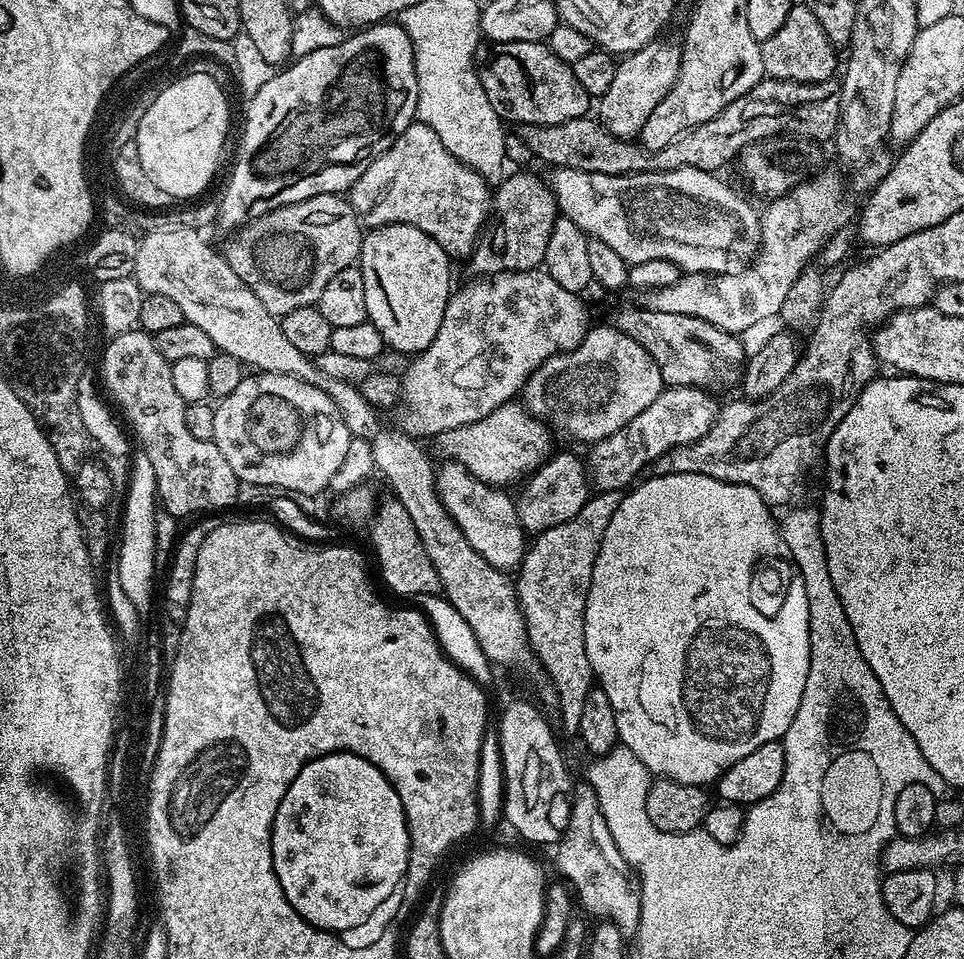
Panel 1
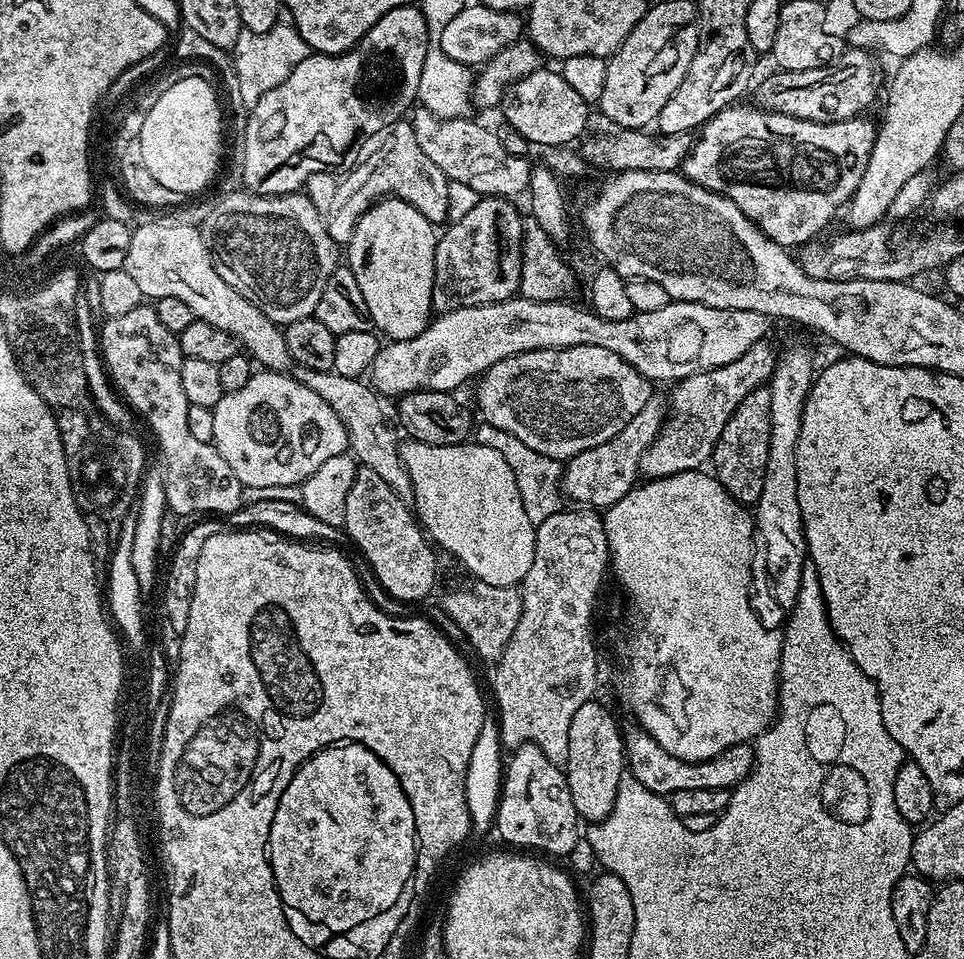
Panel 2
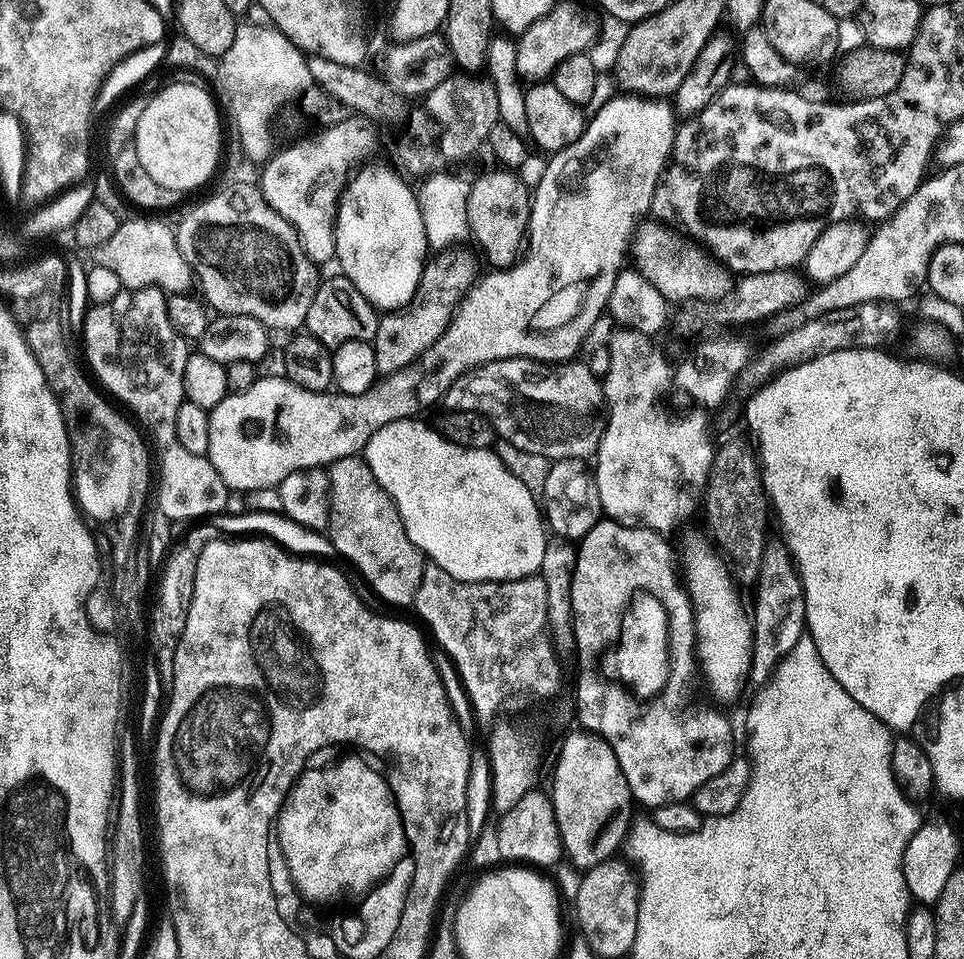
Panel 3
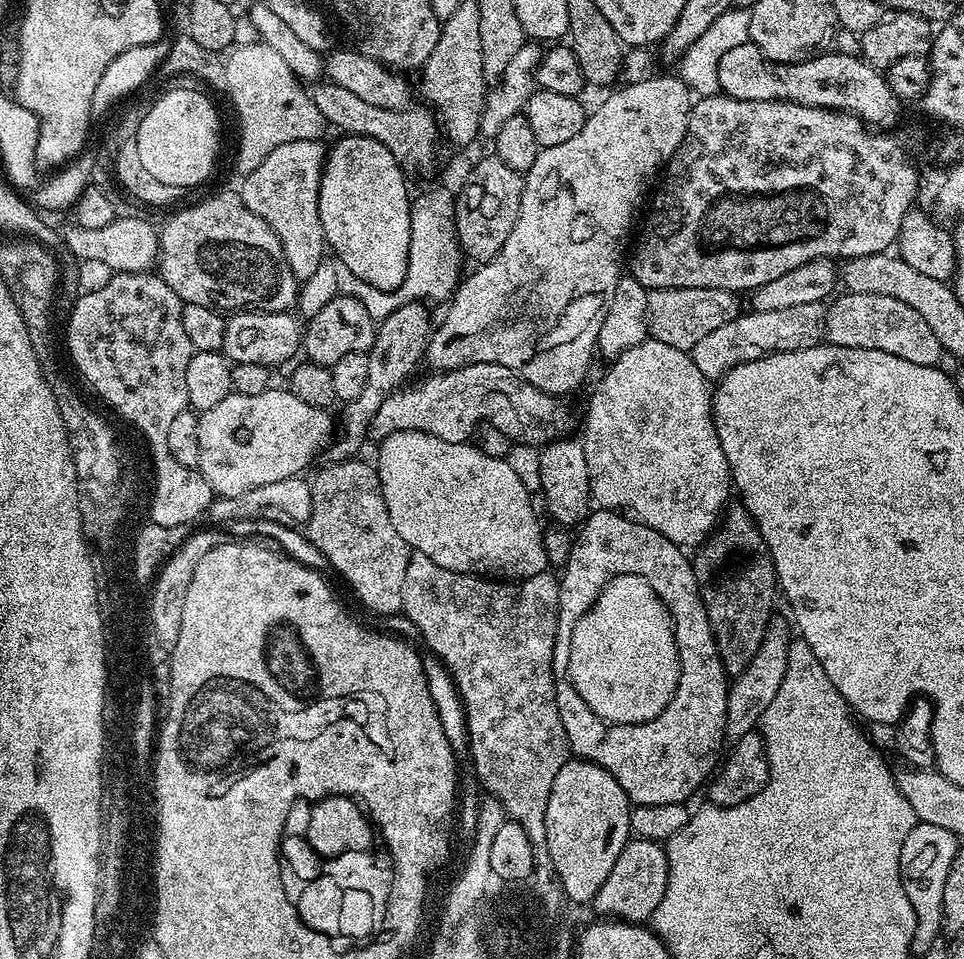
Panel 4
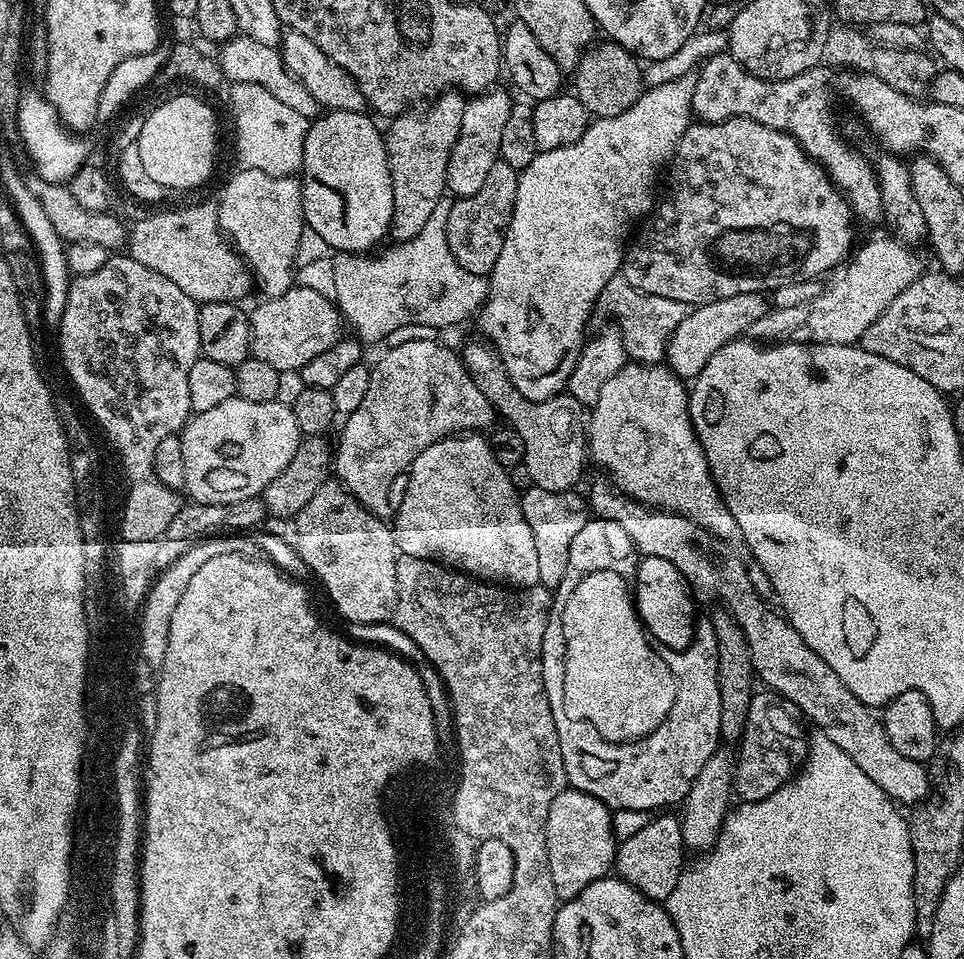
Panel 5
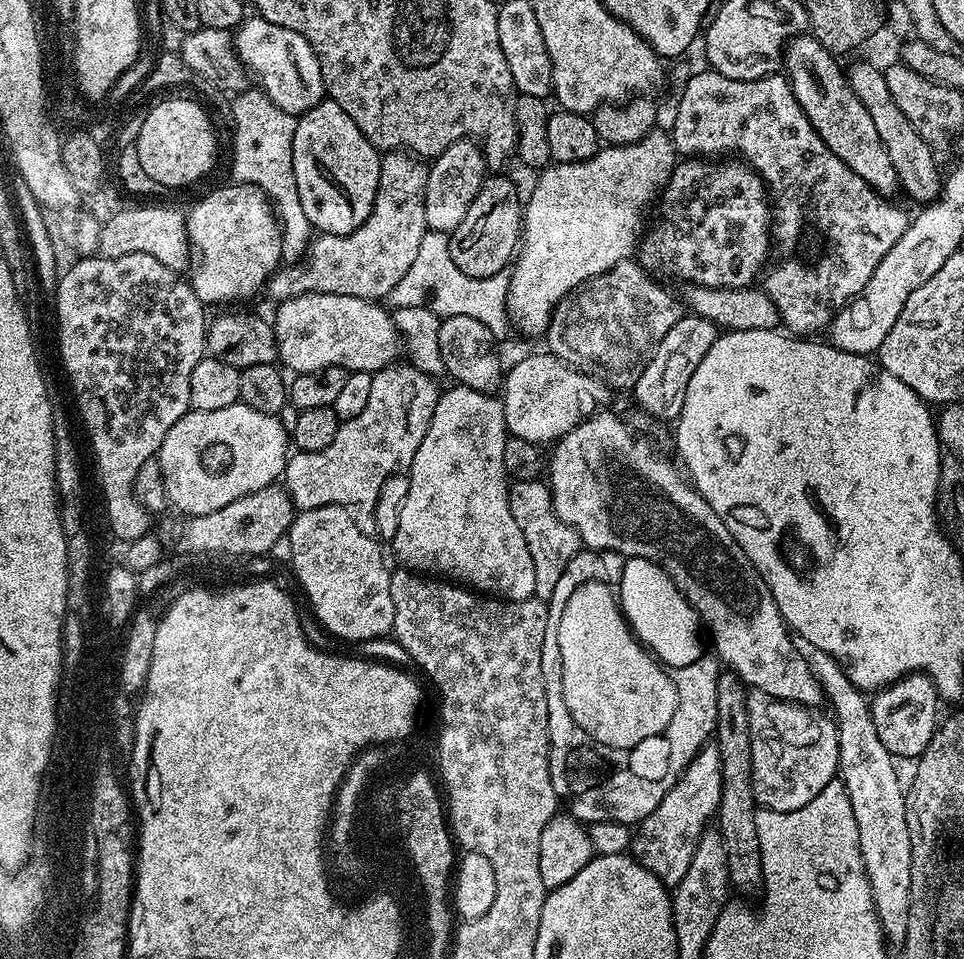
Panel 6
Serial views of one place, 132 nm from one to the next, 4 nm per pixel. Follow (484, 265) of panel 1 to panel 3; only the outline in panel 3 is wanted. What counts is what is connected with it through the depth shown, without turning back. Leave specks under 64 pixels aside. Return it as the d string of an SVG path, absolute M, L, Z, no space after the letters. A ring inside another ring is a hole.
M458 246L435 253L424 265L419 286L407 309L385 313L372 341L378 373L388 375L409 365L442 336L458 305L476 284L478 273L470 251Z

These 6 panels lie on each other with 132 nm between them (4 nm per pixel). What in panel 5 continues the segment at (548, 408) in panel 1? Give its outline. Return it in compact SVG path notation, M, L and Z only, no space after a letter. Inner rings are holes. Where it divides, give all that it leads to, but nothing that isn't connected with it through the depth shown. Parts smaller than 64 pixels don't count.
M404 340L401 344L396 344L380 361L375 365L374 363L370 368L370 387L366 389L366 398L362 398L362 406L358 406L358 410L347 413L346 419L348 420L344 424L344 429L340 432L340 441L335 441L334 444L334 476L339 483L344 485L346 491L360 503L363 508L367 508L369 512L375 513L376 516L384 518L387 517L387 512L391 511L390 500L388 494L392 488L392 483L395 482L396 476L403 477L411 468L414 458L418 458L418 454L422 454L422 450L426 450L426 446L434 446L434 442L439 440L445 440L453 434L472 434L477 430L491 429L494 421L497 419L497 411L493 408L491 402L489 402L482 394L481 390L478 390L478 386L474 384L474 379L470 376L466 370L463 359L459 355L456 356L447 348L444 344L439 344L436 340Z

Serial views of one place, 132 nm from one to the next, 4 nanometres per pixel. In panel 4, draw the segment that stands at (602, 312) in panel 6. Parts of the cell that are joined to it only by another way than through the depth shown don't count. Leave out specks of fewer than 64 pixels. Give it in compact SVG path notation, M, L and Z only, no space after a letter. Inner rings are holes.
M653 288L648 292L647 335L653 340L691 353L698 338L706 338L710 330L726 326L726 322L742 311L741 297L717 288Z

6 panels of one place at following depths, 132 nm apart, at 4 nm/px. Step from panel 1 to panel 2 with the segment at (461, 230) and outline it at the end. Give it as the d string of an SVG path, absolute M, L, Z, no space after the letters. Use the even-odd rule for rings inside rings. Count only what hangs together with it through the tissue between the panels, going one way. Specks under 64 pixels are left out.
M404 118L397 120L383 133L380 142L351 171L329 170L308 179L306 194L314 202L330 238L338 246L347 245L360 215L385 196L397 196L399 200L410 202L410 206L414 206L414 210L424 215L433 226L440 226L443 220L449 219L449 178L419 148L411 123Z

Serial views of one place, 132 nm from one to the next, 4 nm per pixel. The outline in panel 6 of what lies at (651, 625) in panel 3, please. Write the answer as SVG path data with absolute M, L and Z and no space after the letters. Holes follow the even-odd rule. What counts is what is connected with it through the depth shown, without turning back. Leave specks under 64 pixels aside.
M588 581L576 588L566 602L558 624L558 646L562 655L562 673L566 698L574 716L596 738L616 746L634 744L640 738L655 735L662 726L669 726L677 705L677 690L671 675L659 661L637 640L628 625L615 593L605 581Z

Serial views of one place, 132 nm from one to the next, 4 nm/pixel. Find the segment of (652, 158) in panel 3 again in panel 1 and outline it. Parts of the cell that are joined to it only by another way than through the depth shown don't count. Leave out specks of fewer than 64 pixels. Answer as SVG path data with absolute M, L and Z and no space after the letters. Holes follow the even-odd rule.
M256 372L245 375L242 382L225 400L215 405L213 442L222 450L222 458L230 462L230 470L242 482L260 486L278 486L288 494L316 496L327 489L332 476L342 464L346 448L353 438L338 406L318 386L294 378L290 374Z

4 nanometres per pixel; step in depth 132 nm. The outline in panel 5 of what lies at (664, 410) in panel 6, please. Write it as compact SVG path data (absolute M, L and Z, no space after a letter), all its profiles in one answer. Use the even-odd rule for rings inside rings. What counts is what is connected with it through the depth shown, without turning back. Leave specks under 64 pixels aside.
M751 292L750 294L734 294L734 298L722 298L718 302L710 302L693 307L678 330L668 340L666 364L682 381L688 382L697 376L706 366L706 362L715 352L722 350L732 340L741 339L762 314L766 314L770 304L763 292Z

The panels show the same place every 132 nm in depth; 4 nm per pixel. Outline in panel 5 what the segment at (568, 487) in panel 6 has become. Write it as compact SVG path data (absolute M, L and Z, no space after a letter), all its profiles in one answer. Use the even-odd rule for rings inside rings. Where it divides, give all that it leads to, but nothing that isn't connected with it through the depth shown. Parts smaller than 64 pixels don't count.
M604 478L592 484L590 508L597 517L613 525L620 524L641 557L666 558L676 566L697 601L716 604L712 606L719 606L732 615L742 634L746 634L759 683L769 684L778 695L785 696L794 707L801 708L816 723L819 732L826 734L826 738L838 746L838 750L850 754L858 770L879 786L889 800L900 806L919 806L929 799L929 769L898 754L898 750L890 746L890 738L886 738L883 719L877 713L875 716L869 705L846 690L846 682L842 682L842 678L838 678L838 674L834 674L834 670L830 670L830 666L826 666L826 662L806 646L802 634L798 634L798 630L794 630L779 611L768 612L769 605L750 584L747 566L726 541L718 539L695 520L675 512L657 510L624 495Z

